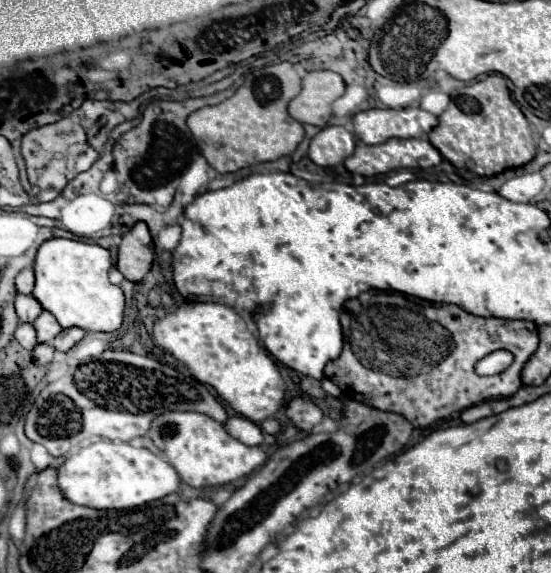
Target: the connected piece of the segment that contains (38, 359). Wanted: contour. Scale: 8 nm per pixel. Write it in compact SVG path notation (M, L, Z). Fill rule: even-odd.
M41 343L33 349L33 359L37 365L47 365L53 359L53 355L55 355L55 349L51 345L45 345L45 343Z

